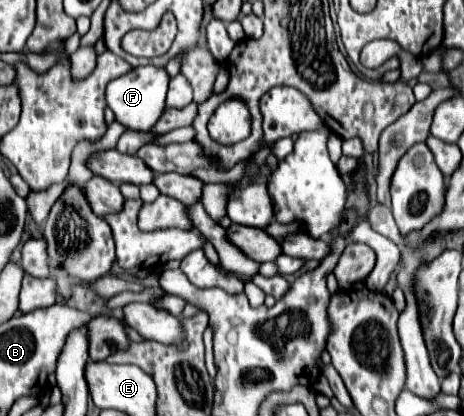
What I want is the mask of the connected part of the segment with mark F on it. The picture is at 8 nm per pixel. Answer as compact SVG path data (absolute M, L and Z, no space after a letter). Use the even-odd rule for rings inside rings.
M147 65L147 67L135 67L127 75L121 75L113 79L107 85L107 105L115 113L115 119L125 125L127 129L135 131L149 131L157 123L157 117L165 111L165 97L169 87L169 73L163 67Z

